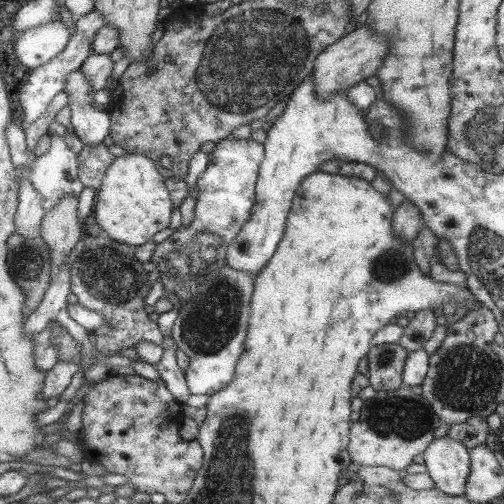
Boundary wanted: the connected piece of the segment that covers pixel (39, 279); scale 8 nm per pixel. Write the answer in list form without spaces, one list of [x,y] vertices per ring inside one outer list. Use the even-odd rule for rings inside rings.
[[[41,238],[23,241],[17,248],[8,250],[7,255],[8,272],[17,286],[25,294],[25,311],[21,311],[23,317],[28,317],[41,303],[45,289],[50,282],[50,257],[46,245]]]

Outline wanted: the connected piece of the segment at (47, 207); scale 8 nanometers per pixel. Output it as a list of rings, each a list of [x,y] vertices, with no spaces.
[[[49,132],[49,148],[31,163],[29,183],[41,196],[41,209],[49,213],[62,197],[78,197],[83,190],[77,180],[77,158],[61,135]]]

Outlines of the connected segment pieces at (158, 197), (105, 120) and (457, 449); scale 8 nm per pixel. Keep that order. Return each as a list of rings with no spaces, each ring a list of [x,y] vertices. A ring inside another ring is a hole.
[[[126,153],[115,157],[95,192],[93,214],[101,233],[120,244],[138,247],[150,242],[159,230],[164,230],[171,216],[171,203],[167,186],[159,168],[143,153]]]
[[[81,68],[67,74],[63,91],[67,93],[67,107],[70,110],[68,130],[84,146],[97,146],[109,134],[111,117],[109,111],[103,111],[93,103],[94,89],[81,74]]]
[[[449,436],[433,439],[421,457],[429,478],[439,492],[447,496],[461,496],[468,480],[469,453],[464,444]]]

